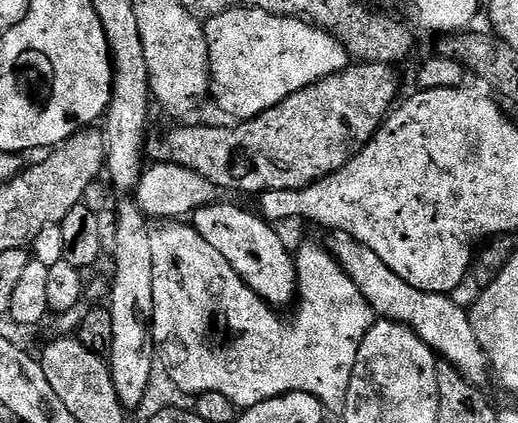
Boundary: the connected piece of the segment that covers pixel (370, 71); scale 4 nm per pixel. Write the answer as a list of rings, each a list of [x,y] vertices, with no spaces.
[[[356,61],[345,67],[344,70],[334,73],[325,79],[320,79],[314,85],[310,85],[290,97],[286,97],[286,101],[282,101],[277,107],[266,109],[261,115],[255,115],[252,119],[246,119],[232,125],[236,127],[176,127],[173,131],[166,132],[161,139],[149,138],[146,143],[146,151],[153,160],[182,165],[186,169],[206,177],[206,181],[210,181],[218,189],[224,190],[225,187],[228,191],[241,191],[242,194],[252,195],[252,197],[259,196],[261,191],[281,191],[282,189],[298,189],[301,191],[304,187],[311,185],[311,183],[316,183],[330,173],[345,167],[376,136],[376,130],[384,124],[385,119],[388,118],[394,104],[397,102],[396,94],[400,91],[400,79],[396,76],[396,71],[397,68],[395,66],[387,63],[362,63]]]

